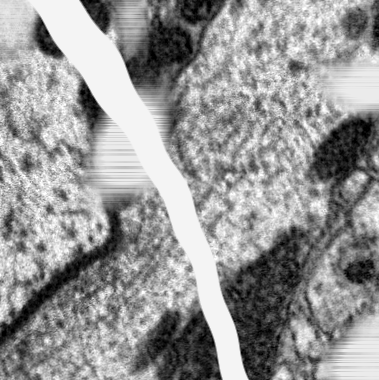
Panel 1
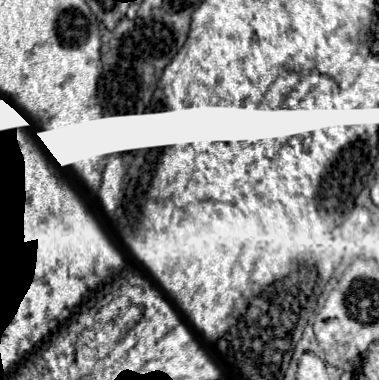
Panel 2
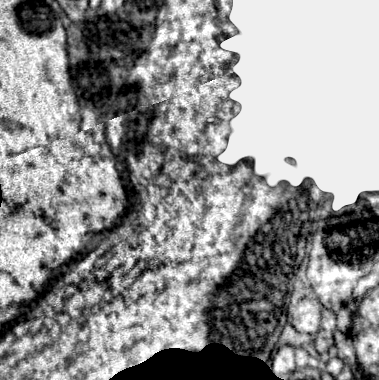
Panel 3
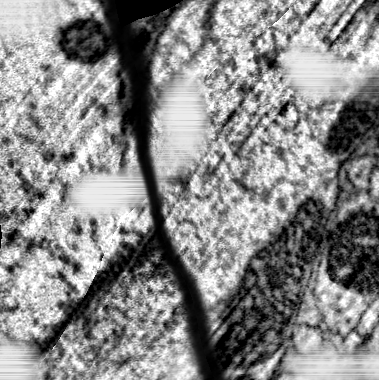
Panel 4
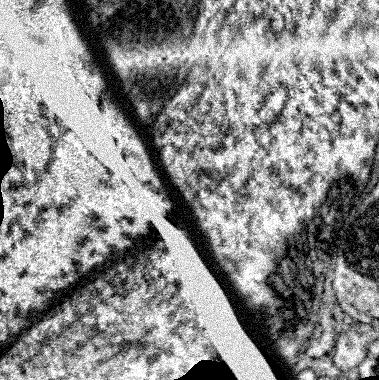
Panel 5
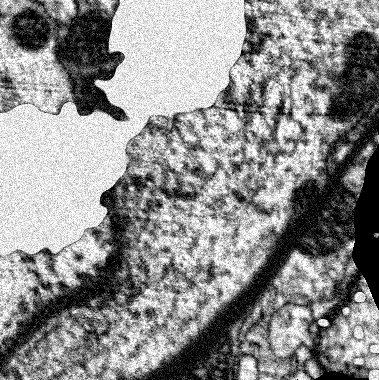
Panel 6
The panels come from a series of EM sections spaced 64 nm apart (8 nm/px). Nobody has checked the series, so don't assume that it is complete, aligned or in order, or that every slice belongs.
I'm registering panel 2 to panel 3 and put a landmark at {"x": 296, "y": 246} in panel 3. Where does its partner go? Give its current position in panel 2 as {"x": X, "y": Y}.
{"x": 308, "y": 306}

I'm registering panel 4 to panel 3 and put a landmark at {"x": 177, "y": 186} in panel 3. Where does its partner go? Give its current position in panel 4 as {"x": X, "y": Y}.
{"x": 181, "y": 207}

